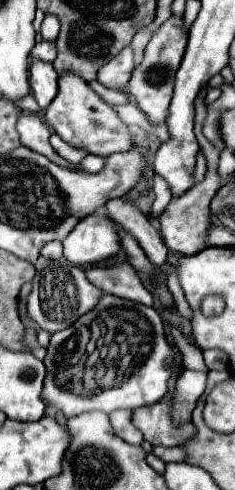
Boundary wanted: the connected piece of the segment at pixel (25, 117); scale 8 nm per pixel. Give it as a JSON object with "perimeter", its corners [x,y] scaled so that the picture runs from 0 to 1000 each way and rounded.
{"perimeter":[[[89,231],[89,235],[81,235],[81,251],[72,251],[72,267],[81,267],[89,292],[98,292],[106,300],[123,300],[123,304],[140,304],[140,308],[157,308],[157,312],[209,320],[226,333],[243,333],[243,337],[260,337],[260,341],[336,345],[328,337],[285,333],[277,324],[260,324],[260,320],[226,308],[209,284],[200,284],[200,255],[191,255],[149,231]]]}

